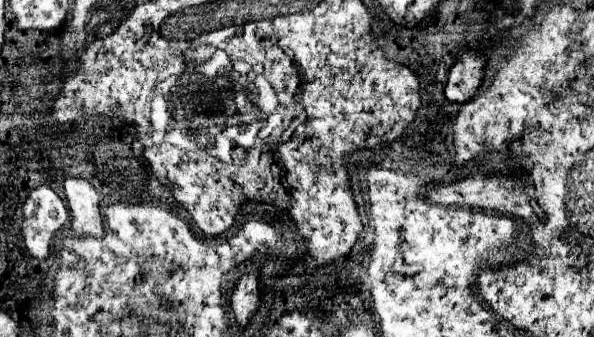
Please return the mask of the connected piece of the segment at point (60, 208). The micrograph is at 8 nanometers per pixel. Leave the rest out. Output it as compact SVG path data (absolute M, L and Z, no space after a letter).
M40 185L30 191L24 203L24 223L22 235L26 249L36 259L48 257L48 245L56 229L60 229L68 219L68 209L62 199L54 193L50 185Z

